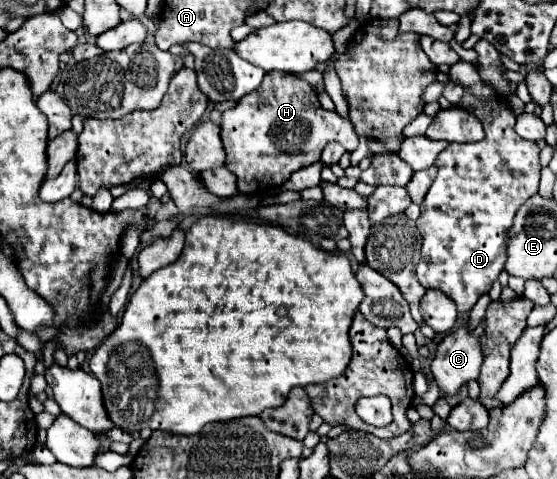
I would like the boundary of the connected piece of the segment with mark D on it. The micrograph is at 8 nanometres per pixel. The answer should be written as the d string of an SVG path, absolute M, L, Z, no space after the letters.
M479 41L475 45L475 51L479 53L479 75L485 83L493 87L497 97L489 101L479 101L465 89L463 103L473 105L469 109L479 117L479 121L485 127L485 139L477 143L450 143L445 151L441 151L435 159L437 177L421 203L421 217L417 219L417 229L423 237L423 249L421 249L421 261L417 263L417 279L425 289L437 289L445 293L459 311L461 321L469 317L471 307L477 303L477 299L493 287L499 273L505 267L505 245L509 239L509 229L513 225L513 217L517 209L537 193L539 187L539 147L533 141L521 139L513 127L515 127L515 113L509 107L509 81L503 77L503 65L499 61L499 51L489 45L487 41Z

